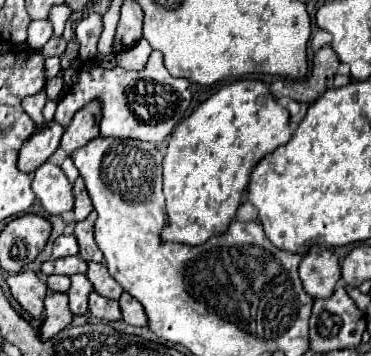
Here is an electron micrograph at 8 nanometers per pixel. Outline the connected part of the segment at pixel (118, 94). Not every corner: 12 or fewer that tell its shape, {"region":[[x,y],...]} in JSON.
{"region":[[154,50],[130,72],[86,60],[60,98],[66,128],[94,100],[100,136],[162,142],[192,100]]}

